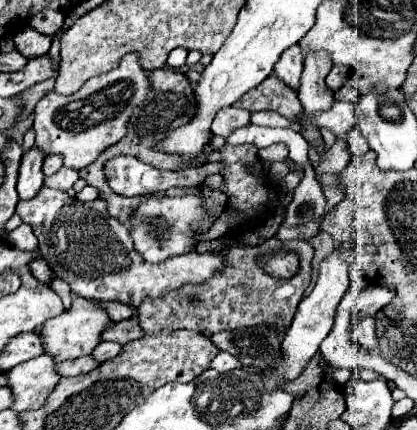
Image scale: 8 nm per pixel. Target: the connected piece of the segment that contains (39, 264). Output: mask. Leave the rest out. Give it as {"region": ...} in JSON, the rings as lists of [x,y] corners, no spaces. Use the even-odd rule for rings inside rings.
{"region":[[[36,258],[36,260],[32,260],[30,264],[28,264],[28,268],[30,268],[30,272],[40,280],[40,282],[50,282],[50,278],[54,276],[52,274],[52,270],[50,270],[50,266],[48,266],[48,262],[44,262],[44,260],[40,260],[40,258]]]}

